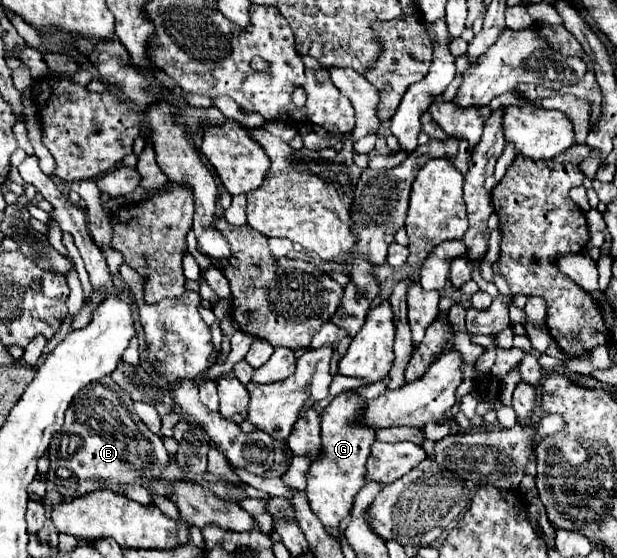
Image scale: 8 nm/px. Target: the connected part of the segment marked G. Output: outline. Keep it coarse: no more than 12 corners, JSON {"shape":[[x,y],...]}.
{"shape":[[345,390],[321,414],[305,494],[339,538],[365,486],[375,430]]}

